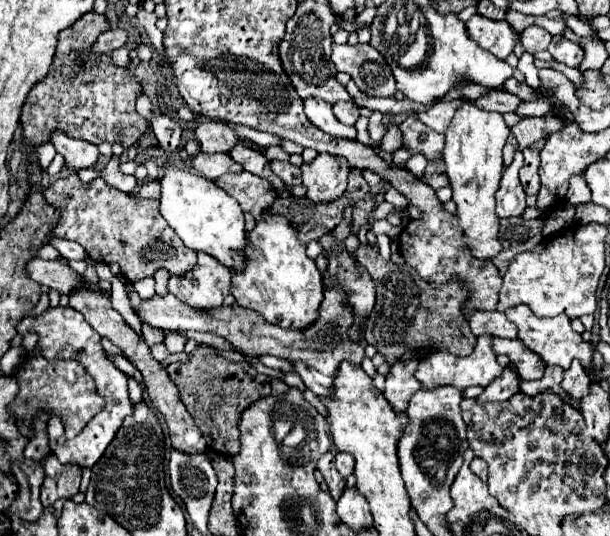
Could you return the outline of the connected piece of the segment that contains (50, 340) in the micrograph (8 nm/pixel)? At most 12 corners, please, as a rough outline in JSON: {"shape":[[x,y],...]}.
{"shape":[[71,306],[27,316],[49,362],[77,360],[105,410],[63,446],[61,462],[93,466],[133,412],[127,374]]}

